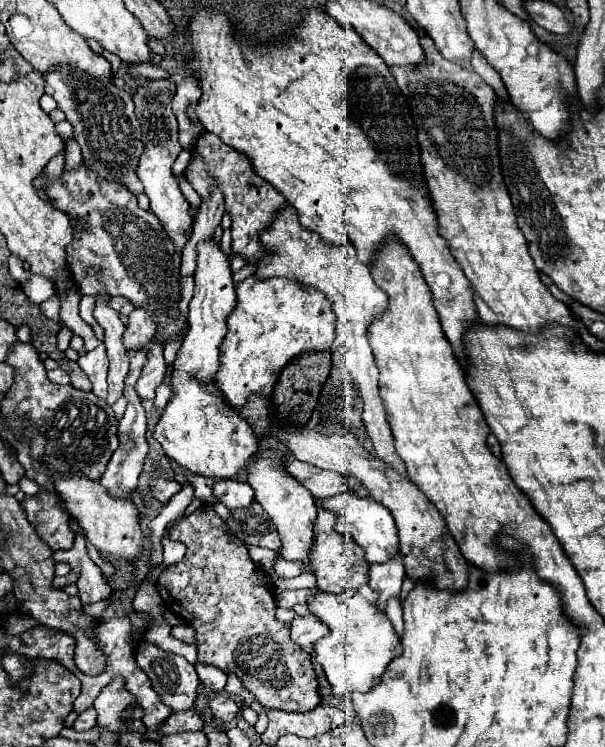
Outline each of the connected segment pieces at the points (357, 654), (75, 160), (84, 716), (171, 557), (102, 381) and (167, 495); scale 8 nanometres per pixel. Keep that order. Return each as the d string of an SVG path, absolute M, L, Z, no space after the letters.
M344 589L336 595L318 591L308 597L306 605L310 613L330 629L330 633L314 645L314 659L322 665L334 695L348 695L354 691L368 693L376 687L388 663L400 657L402 651L400 637L396 635L386 613L374 607L374 603L368 603L354 589Z
M74 139L66 141L66 169L74 169L82 165L82 155L80 155L80 147Z
M88 709L88 711L78 715L78 719L74 723L74 729L76 731L86 731L86 729L92 729L94 725L96 725L96 709Z
M168 527L162 537L164 563L170 565L181 561L186 553L186 546L178 541L172 541L168 537Z
M98 345L94 351L88 351L78 359L80 369L88 375L88 379L94 385L94 395L100 399L106 399L106 373L108 373L108 357L106 357L106 347Z
M154 479L154 483L152 483L152 491L150 491L150 493L152 493L162 505L166 505L166 503L172 499L172 495L176 495L180 489L182 489L182 485L176 483L176 481Z

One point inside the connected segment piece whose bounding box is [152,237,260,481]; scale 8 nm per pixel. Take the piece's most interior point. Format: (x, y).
(197, 429)

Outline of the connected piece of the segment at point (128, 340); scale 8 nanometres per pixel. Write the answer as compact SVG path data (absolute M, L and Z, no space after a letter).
M136 307L130 313L130 321L124 331L124 347L126 351L138 351L148 345L148 341L154 337L156 325L152 323L152 315L148 311Z

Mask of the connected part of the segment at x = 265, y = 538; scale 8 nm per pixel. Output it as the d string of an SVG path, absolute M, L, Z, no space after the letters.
M254 503L254 507L248 507L248 511L232 511L232 519L226 525L230 533L244 543L266 547L276 553L282 547L274 523L266 517L264 509L258 503Z

